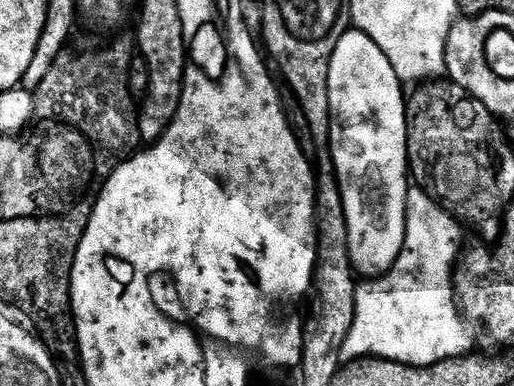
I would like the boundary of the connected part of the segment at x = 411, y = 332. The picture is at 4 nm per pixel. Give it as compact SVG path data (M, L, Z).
M408 189L407 227L411 229L411 238L415 238L415 242L411 242L411 250L400 252L387 273L360 281L355 287L355 303L359 306L359 350L363 350L363 342L367 342L367 350L363 350L362 358L384 358L386 362L399 362L403 366L432 366L452 357L464 345L463 320L452 286L457 249L455 230L451 224L452 219L445 216L443 206L433 200L426 189Z

